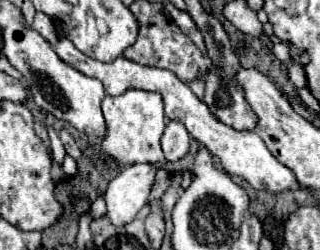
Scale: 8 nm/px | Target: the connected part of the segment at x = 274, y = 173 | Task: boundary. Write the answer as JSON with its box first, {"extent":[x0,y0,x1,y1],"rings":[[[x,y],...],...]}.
{"extent":[53,39,301,193],"rings":[[[59,39],[59,43],[53,45],[53,49],[65,63],[73,65],[83,75],[99,79],[103,83],[105,91],[113,97],[119,95],[119,93],[125,93],[127,89],[143,89],[143,91],[159,93],[163,97],[165,117],[171,119],[171,121],[181,121],[193,139],[197,139],[213,155],[219,157],[223,169],[229,175],[237,175],[237,177],[245,179],[253,189],[269,191],[269,193],[283,193],[283,191],[289,191],[289,189],[301,189],[301,185],[295,181],[295,175],[291,173],[291,169],[287,169],[283,163],[279,163],[271,155],[271,151],[267,149],[267,145],[263,143],[263,139],[255,131],[235,131],[233,127],[223,125],[221,121],[217,121],[211,115],[209,107],[193,95],[189,85],[179,81],[171,71],[155,69],[155,67],[143,67],[143,65],[137,65],[137,63],[125,59],[125,57],[117,57],[111,63],[95,61],[95,59],[87,57],[85,53],[81,53],[79,49],[75,49],[75,45],[67,39]]]}

